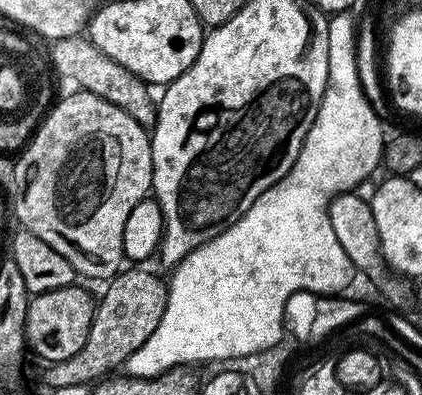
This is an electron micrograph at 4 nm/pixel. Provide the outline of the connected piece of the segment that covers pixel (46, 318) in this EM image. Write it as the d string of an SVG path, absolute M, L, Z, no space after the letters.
M80 284L55 288L30 297L29 311L25 320L25 341L45 362L52 364L75 356L87 341L91 330L95 298L88 294Z

